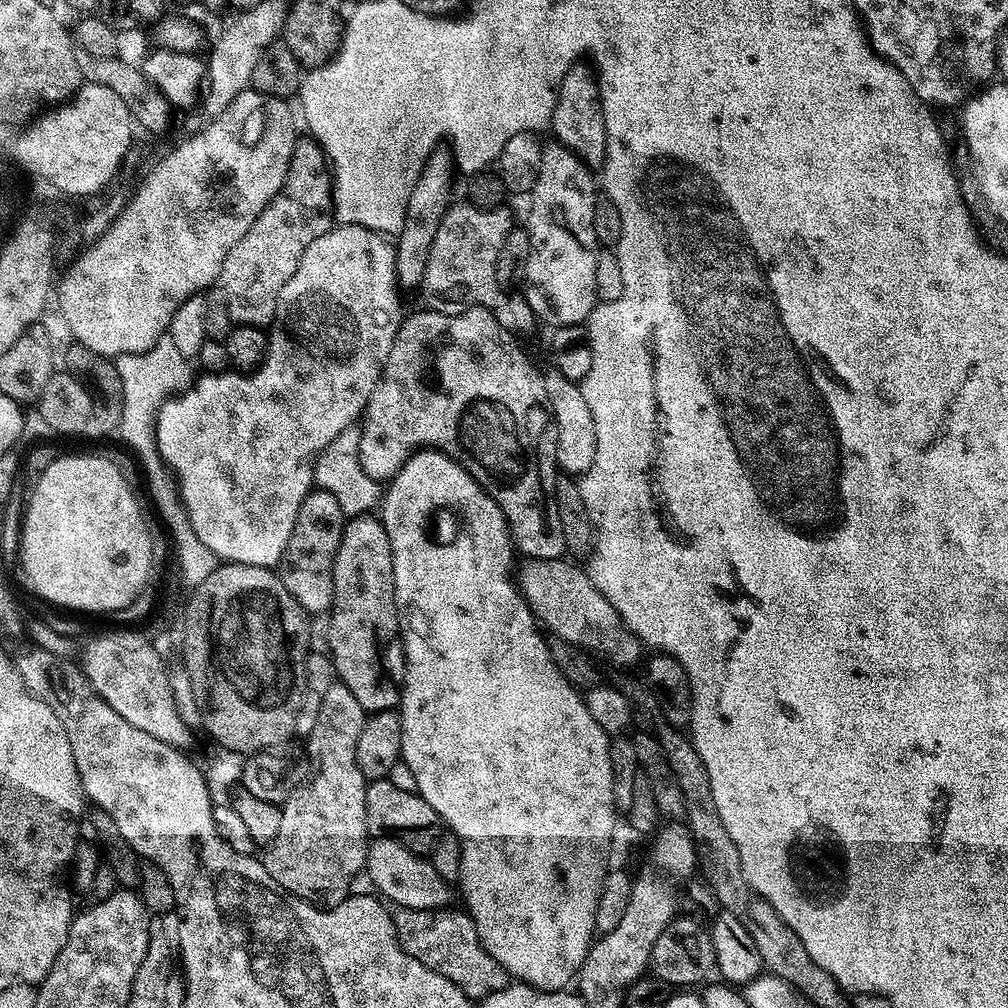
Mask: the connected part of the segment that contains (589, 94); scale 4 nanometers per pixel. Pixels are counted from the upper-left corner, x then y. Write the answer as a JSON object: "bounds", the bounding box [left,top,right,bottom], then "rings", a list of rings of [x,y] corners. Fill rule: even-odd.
{"bounds":[550,68,606,170],"rings":[[[572,68],[565,74],[560,93],[554,96],[550,132],[556,135],[553,137],[565,148],[576,153],[589,169],[600,170],[604,167],[606,150],[604,111],[600,105],[600,85],[593,69],[588,68]]]}

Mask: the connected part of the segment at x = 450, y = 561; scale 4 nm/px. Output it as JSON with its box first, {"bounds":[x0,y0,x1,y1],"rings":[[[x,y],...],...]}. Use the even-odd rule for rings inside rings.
{"bounds":[378,450,618,992],"rings":[[[435,450],[414,452],[387,485],[378,505],[378,519],[383,522],[390,538],[394,562],[394,598],[396,613],[400,615],[399,635],[402,640],[404,636],[404,684],[402,680],[398,705],[402,726],[400,755],[403,767],[408,767],[415,791],[426,802],[430,802],[430,806],[434,806],[437,817],[441,821],[445,820],[448,823],[445,825],[461,841],[468,843],[469,840],[472,843],[472,848],[462,847],[458,887],[464,895],[463,907],[476,923],[476,933],[490,958],[498,962],[509,977],[531,988],[539,988],[541,992],[567,989],[571,985],[568,983],[577,979],[597,935],[598,898],[604,878],[610,871],[608,852],[611,850],[611,836],[618,829],[614,790],[611,789],[610,736],[591,717],[583,695],[555,668],[550,644],[544,641],[545,633],[538,627],[532,609],[514,583],[513,573],[512,576],[508,573],[512,568],[514,545],[502,510],[458,461]]]}

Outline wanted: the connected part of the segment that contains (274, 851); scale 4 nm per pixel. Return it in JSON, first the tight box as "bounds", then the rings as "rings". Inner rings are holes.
{"bounds":[262,680,370,910],"rings":[[[335,680],[323,695],[318,720],[312,732],[306,737],[306,755],[314,765],[314,771],[299,788],[294,789],[290,798],[284,801],[280,810],[282,822],[278,825],[278,834],[274,834],[274,838],[265,847],[268,849],[262,853],[270,878],[274,878],[274,882],[278,882],[282,890],[325,910],[343,904],[349,899],[353,891],[352,883],[355,882],[359,872],[361,875],[365,871],[368,859],[370,843],[370,835],[368,836],[370,825],[366,810],[368,784],[362,770],[358,770],[356,761],[358,734],[362,734],[365,719],[366,713],[362,706],[358,706],[358,698],[350,694],[346,685]]]}

